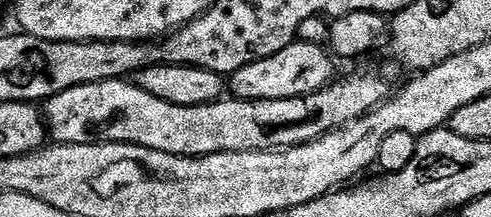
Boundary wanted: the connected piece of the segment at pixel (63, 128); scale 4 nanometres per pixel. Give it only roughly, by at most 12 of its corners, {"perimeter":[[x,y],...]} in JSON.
{"perimeter":[[378,76],[300,98],[176,106],[126,78],[45,101],[59,144],[177,156],[312,144],[391,99]]}

